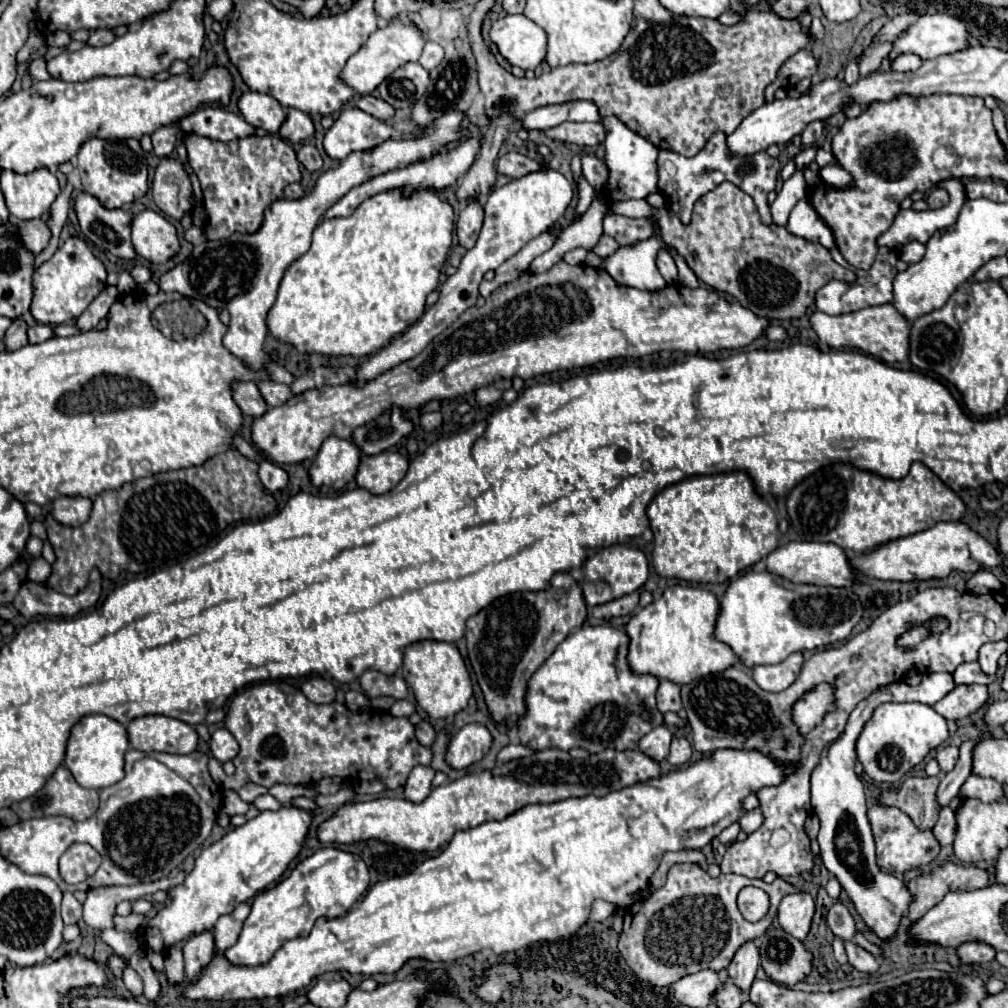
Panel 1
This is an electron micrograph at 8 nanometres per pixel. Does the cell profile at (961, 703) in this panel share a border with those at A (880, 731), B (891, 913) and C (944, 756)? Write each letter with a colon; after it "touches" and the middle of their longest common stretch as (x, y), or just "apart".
A: touches (940, 715)
B: touches (944, 696)
C: apart

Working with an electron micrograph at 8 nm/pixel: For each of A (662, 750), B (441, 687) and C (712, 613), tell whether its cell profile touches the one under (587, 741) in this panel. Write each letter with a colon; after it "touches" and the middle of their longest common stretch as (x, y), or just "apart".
A: touches (647, 733)
B: apart
C: touches (628, 660)

